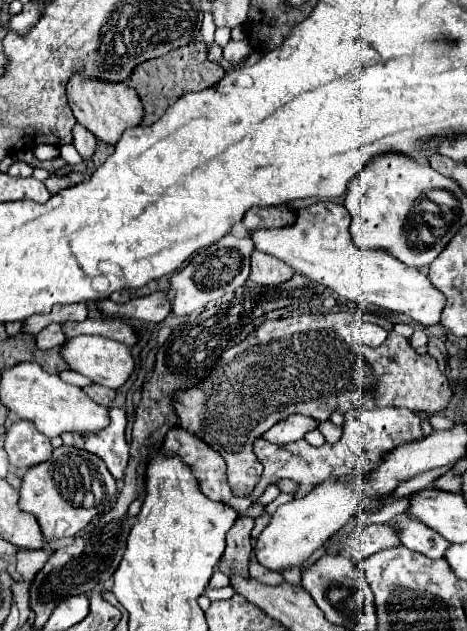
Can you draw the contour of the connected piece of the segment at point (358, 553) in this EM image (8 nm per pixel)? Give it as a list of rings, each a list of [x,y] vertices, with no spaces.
[[[371,524],[371,526],[365,526],[361,534],[345,540],[343,554],[347,554],[353,562],[361,564],[371,554],[399,544],[401,542],[397,540],[397,534],[389,524]]]

